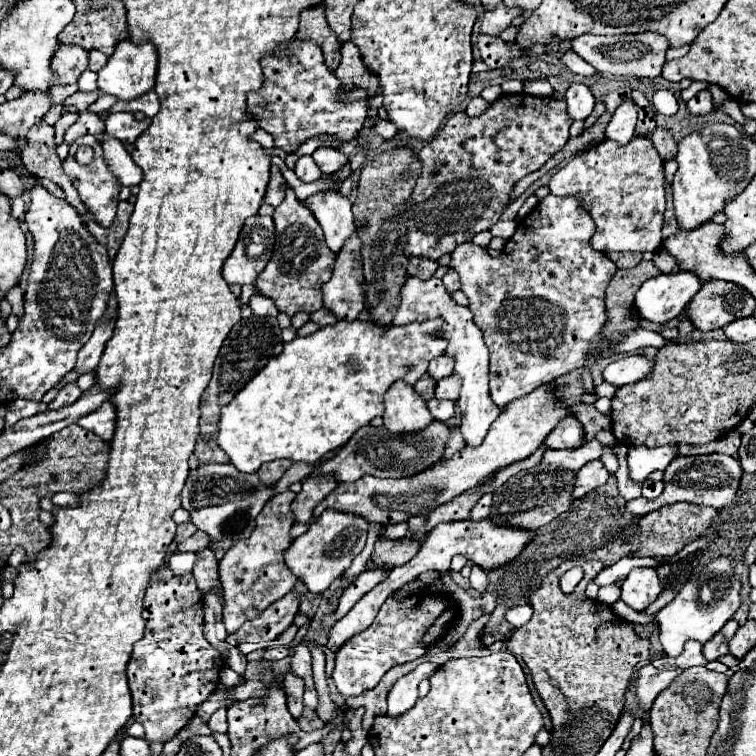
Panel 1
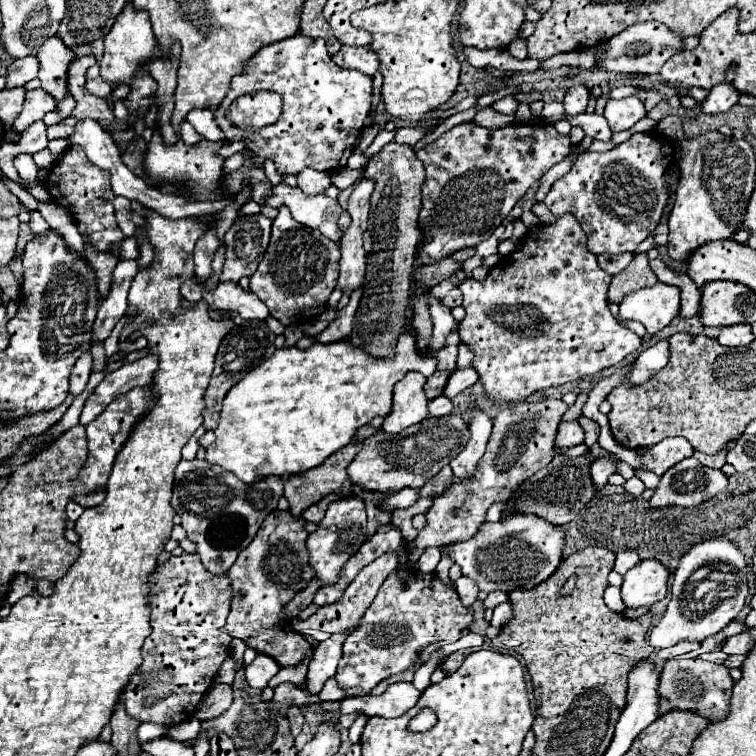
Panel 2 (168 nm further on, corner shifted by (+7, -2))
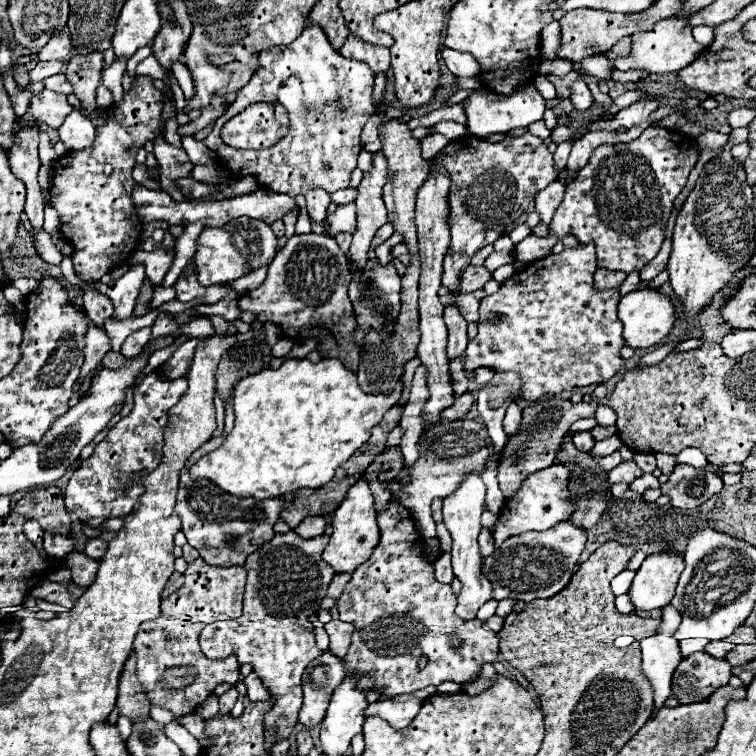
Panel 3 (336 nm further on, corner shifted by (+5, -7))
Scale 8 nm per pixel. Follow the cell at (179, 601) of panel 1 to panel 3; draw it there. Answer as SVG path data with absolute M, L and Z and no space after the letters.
M202 558L188 564L184 584L162 600L160 618L142 624L134 640L134 652L138 658L136 676L150 704L170 710L180 718L194 712L220 682L236 684L240 678L236 658L206 658L198 646L198 636L206 624L238 618L242 614L244 584L246 570L242 566L216 568L206 564Z

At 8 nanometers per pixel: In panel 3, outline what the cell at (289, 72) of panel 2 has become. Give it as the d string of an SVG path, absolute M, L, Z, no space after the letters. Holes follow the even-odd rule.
M308 24L292 44L260 52L254 76L242 90L238 90L236 100L216 120L214 130L206 136L204 144L220 156L234 178L252 174L260 186L290 196L306 194L314 186L332 194L350 184L350 174L356 168L356 158L362 150L360 132L376 112L372 104L372 84L374 72L368 64L340 56L330 48L324 32L316 24ZM274 100L288 110L288 136L262 150L236 150L222 142L220 130L226 120L238 114L238 110L254 102Z

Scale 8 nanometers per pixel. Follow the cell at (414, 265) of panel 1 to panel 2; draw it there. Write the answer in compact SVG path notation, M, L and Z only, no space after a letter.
M442 259L434 265L422 265L422 267L414 267L412 279L416 283L424 283L426 287L434 287L436 283L442 283L446 279L450 279L456 271L462 269L462 263L454 261L454 259Z

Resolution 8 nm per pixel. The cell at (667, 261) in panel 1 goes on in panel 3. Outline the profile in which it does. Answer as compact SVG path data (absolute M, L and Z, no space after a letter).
M666 238L658 254L639 271L641 280L651 281L652 276L656 276L664 268L664 264L668 263L672 250L671 239L672 238Z

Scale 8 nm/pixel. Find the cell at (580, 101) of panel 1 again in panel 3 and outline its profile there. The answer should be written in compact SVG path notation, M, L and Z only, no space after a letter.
M574 82L572 84L572 94L570 94L570 100L574 104L574 110L578 114L584 114L586 110L590 110L594 98L592 98L592 92L590 88L586 86L586 82Z

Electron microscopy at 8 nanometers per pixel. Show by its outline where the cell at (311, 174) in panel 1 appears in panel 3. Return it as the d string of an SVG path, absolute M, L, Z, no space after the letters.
M312 188L306 194L306 208L312 220L320 222L326 218L326 210L330 204L330 194L324 188Z

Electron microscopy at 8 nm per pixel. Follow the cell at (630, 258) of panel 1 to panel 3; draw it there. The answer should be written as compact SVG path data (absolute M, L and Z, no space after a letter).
M598 268L594 274L594 284L596 288L604 290L604 288L618 288L624 280L626 280L626 272L620 270L606 270L606 268Z

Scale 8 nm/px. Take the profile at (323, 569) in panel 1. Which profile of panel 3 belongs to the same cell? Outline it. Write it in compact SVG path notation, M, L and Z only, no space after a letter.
M358 480L346 494L346 498L340 502L336 512L332 514L332 536L322 552L322 560L336 572L348 572L352 574L364 560L368 560L368 554L372 554L372 548L376 546L376 540L380 538L380 532L376 528L376 510L374 510L374 498L364 480Z

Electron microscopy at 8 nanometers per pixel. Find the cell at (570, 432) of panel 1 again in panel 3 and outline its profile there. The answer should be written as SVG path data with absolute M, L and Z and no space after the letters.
M576 432L576 434L572 436L572 442L574 442L574 446L576 446L578 450L582 450L582 452L590 452L592 446L594 446L594 438L590 436L590 432Z

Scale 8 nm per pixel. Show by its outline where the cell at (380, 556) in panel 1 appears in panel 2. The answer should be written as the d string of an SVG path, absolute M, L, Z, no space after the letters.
M430 547L430 549L426 549L426 551L422 553L422 557L420 557L420 561L418 561L418 569L420 569L422 573L434 573L438 561L440 561L440 549L438 549L438 547Z

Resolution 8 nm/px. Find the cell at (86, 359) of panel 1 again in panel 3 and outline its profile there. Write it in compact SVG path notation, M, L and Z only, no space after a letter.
M138 264L138 266L132 266L118 280L112 280L108 284L98 282L98 290L102 294L106 294L114 304L114 314L112 314L114 320L124 320L124 318L132 316L142 280L144 280L144 266Z

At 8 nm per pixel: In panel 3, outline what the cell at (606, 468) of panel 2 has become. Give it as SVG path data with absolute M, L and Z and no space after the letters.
M622 462L608 472L608 482L610 484L614 484L614 482L630 484L638 476L642 476L642 470L636 466L636 462Z

